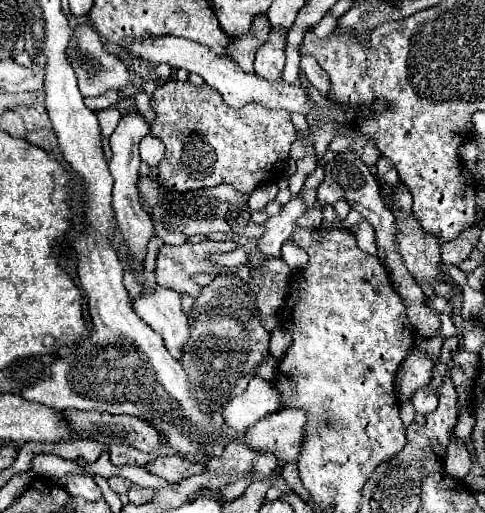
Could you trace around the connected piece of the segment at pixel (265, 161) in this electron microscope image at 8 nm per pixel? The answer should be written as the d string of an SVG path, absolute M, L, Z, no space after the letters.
M166 80L156 88L152 108L156 120L150 132L166 146L164 160L158 166L158 180L176 192L218 184L232 184L238 192L252 192L256 186L280 178L296 138L294 124L286 110L272 110L258 102L234 110L228 108L222 94L210 86Z

